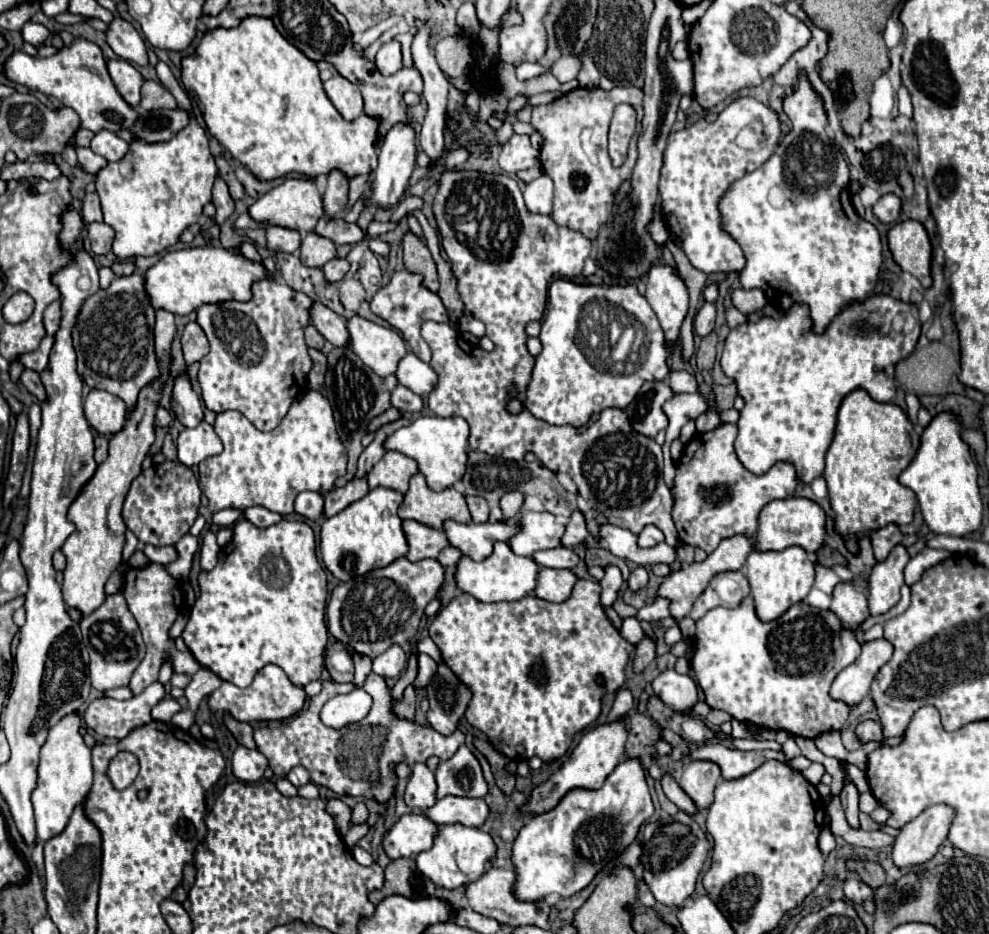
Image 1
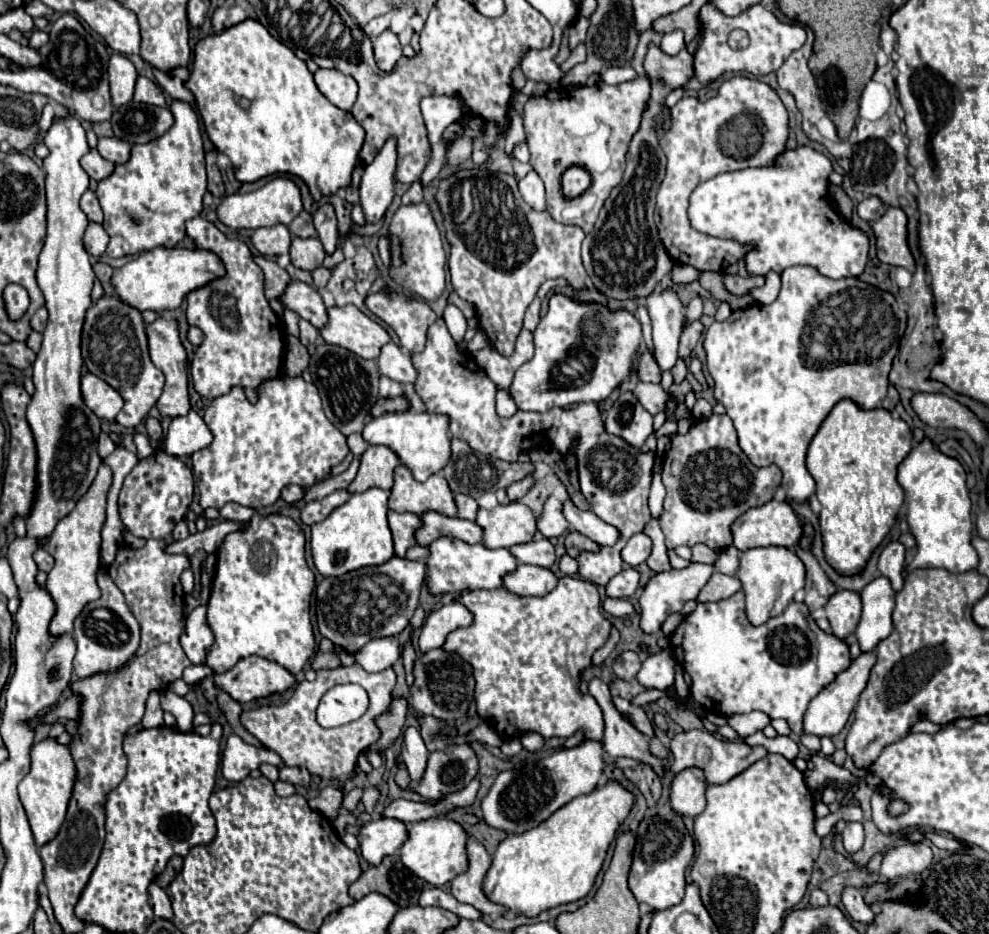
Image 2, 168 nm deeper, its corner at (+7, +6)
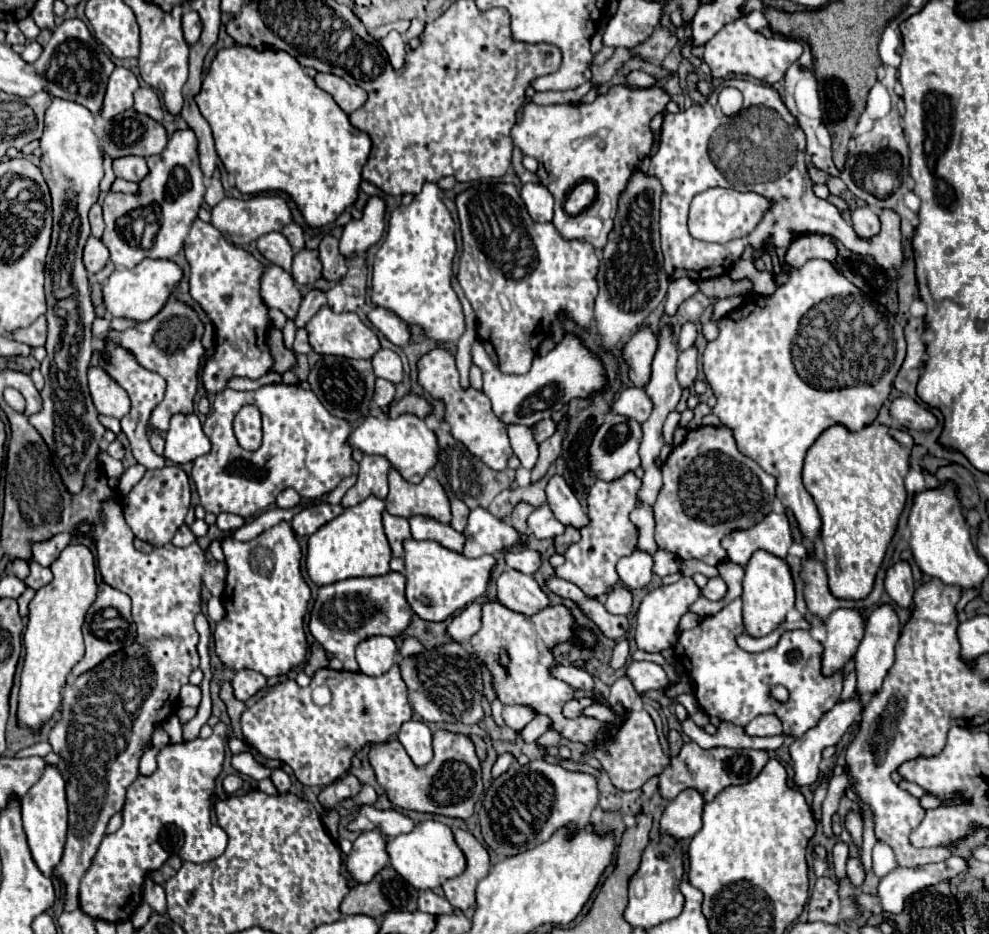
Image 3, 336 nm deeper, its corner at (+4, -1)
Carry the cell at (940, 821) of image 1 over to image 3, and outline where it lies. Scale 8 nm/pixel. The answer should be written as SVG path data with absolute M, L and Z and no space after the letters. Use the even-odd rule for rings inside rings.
M958 855L950 857L948 861L932 863L926 867L914 867L914 869L898 867L892 873L888 873L878 885L880 905L886 913L900 913L904 909L904 901L912 893L968 871L970 871L968 857L958 857Z

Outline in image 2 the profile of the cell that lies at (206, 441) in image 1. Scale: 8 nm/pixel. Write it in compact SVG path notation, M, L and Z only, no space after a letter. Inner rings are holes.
M191 410L187 416L173 418L165 438L165 452L171 456L191 456L193 452L207 448L211 440L211 430L203 418Z

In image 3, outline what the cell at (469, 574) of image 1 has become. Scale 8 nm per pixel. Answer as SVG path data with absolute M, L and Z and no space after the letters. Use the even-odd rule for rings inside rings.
M404 541L404 577L406 577L406 601L414 615L424 621L446 621L456 611L464 609L468 603L486 595L486 585L496 559L492 555L482 555L468 559L462 553L438 547L430 541Z

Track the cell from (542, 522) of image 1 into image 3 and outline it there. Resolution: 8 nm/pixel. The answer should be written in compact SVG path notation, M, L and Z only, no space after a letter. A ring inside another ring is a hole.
M482 507L470 511L468 525L462 535L466 537L462 551L466 557L480 557L486 553L492 555L518 543L518 531L514 531L508 521L492 517L492 513Z

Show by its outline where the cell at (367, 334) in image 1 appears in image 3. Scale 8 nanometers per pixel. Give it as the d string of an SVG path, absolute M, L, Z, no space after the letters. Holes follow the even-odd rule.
M322 305L318 313L306 325L308 341L314 353L318 355L342 355L352 359L372 359L372 355L380 349L378 337L370 327L366 327L356 313L334 313L328 305Z

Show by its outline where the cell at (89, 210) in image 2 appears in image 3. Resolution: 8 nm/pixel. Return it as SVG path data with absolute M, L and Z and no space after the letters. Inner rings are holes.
M94 203L92 209L90 209L90 227L92 227L92 235L100 239L102 231L104 231L104 219L102 219L100 203Z

